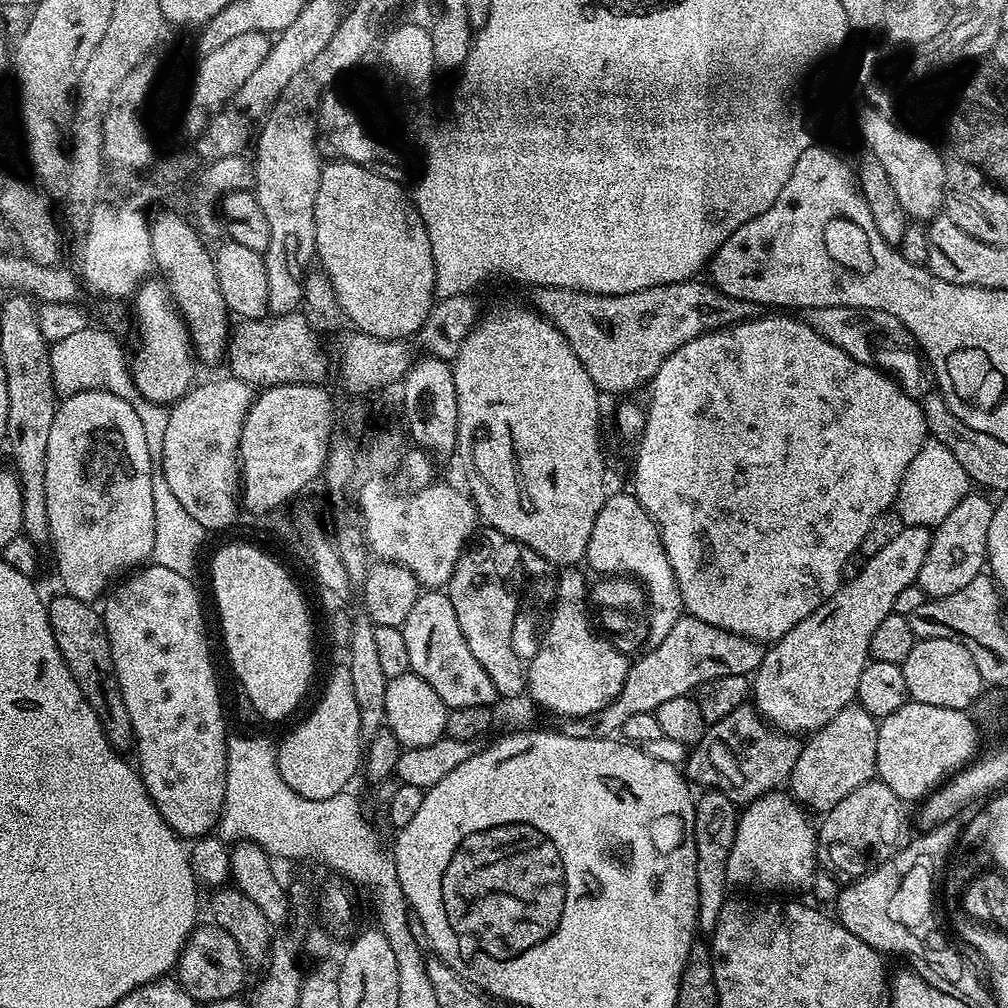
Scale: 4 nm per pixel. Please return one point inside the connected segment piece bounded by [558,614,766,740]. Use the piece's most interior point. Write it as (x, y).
(694, 652)

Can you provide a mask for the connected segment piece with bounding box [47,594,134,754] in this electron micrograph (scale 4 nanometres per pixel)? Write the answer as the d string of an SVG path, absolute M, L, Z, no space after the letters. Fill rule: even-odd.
M59 594L47 601L50 630L54 630L54 642L58 642L58 650L62 650L62 658L74 674L74 682L78 682L78 690L94 706L94 714L98 714L98 722L102 722L102 730L114 751L128 754L133 751L134 737L130 713L126 711L126 702L122 699L122 690L118 686L118 678L114 670L114 658L110 654L110 642L104 629L104 617L96 612L87 600L79 600L67 594Z

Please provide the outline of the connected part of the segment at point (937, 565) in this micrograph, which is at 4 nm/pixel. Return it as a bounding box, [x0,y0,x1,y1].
[916,490,994,597]

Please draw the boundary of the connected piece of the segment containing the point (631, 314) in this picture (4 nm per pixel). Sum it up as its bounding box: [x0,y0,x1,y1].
[530,278,758,394]

